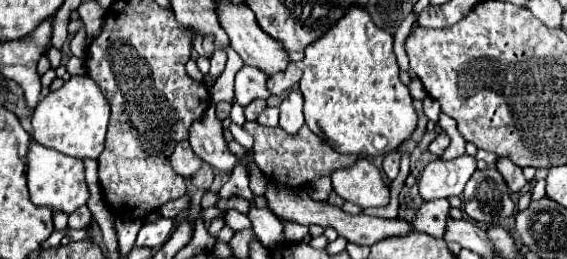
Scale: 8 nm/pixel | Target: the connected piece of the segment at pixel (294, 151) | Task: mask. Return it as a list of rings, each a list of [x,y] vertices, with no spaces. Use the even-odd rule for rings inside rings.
[[[246,122],[244,130],[254,136],[252,152],[254,152],[254,160],[258,164],[258,168],[268,178],[276,178],[276,182],[284,182],[292,188],[304,186],[322,174],[328,176],[336,168],[348,168],[358,160],[358,156],[352,156],[352,154],[338,154],[328,142],[318,138],[308,126],[302,126],[298,134],[286,134],[278,126],[264,128],[258,122]]]

